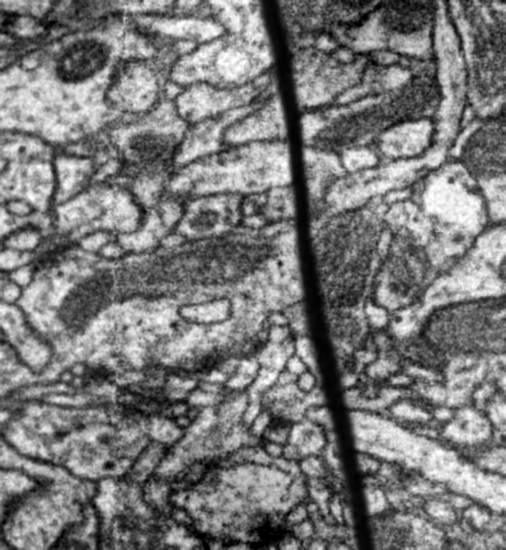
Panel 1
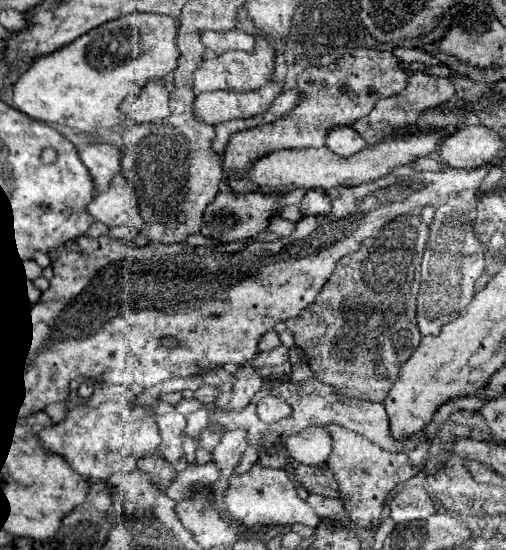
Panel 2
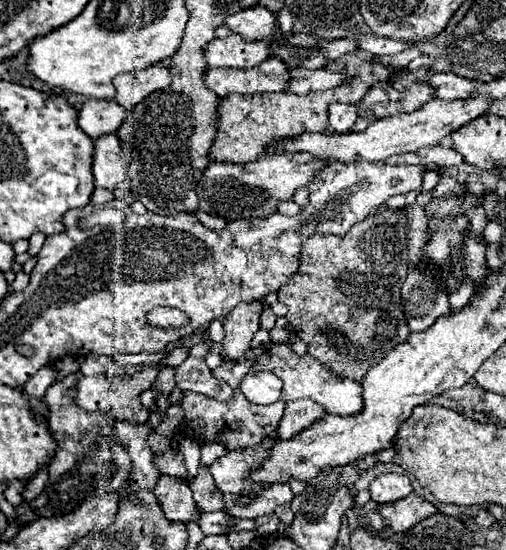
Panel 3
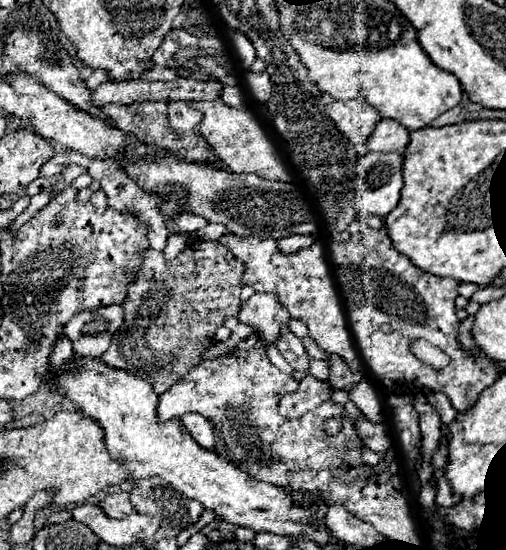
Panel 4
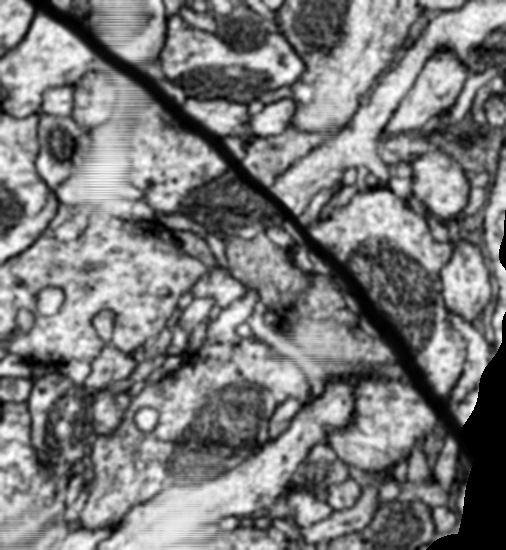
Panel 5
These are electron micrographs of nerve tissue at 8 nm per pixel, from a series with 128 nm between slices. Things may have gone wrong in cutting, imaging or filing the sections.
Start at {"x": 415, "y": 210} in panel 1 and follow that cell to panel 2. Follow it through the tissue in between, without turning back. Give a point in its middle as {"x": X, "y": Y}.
{"x": 497, "y": 212}

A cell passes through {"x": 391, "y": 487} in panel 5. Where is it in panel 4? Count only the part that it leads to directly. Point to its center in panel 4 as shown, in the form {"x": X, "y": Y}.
{"x": 133, "y": 530}

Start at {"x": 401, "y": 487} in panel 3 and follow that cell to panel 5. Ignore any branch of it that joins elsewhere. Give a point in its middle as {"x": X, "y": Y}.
{"x": 343, "y": 496}

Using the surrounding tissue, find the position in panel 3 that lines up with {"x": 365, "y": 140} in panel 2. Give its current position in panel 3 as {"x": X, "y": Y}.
{"x": 363, "y": 121}

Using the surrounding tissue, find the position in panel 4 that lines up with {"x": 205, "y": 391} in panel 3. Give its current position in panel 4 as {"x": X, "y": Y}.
{"x": 307, "y": 407}

